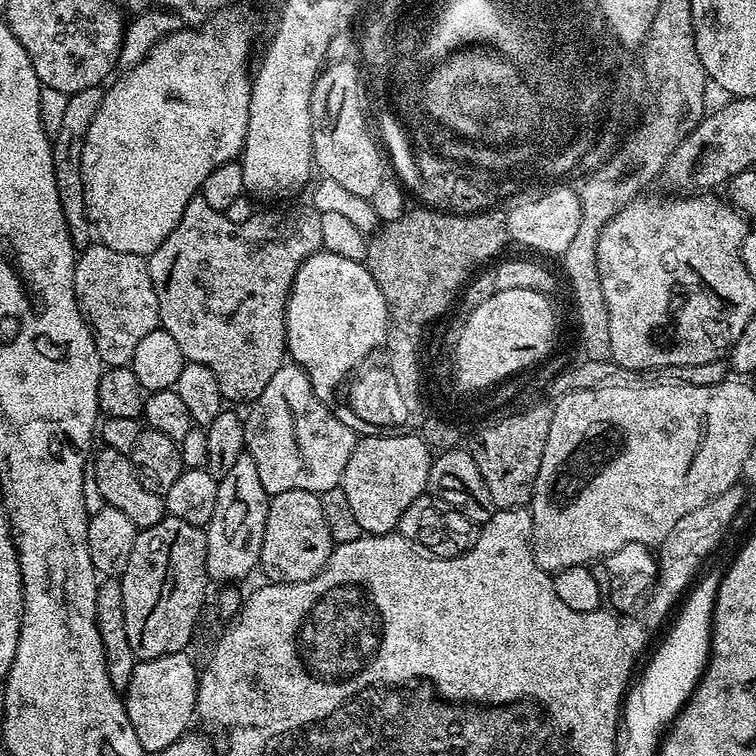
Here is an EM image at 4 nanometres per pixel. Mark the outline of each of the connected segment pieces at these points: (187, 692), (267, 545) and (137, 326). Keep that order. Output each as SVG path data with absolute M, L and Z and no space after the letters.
M187 651L166 654L162 658L150 658L133 663L132 677L128 680L128 696L123 697L124 709L128 711L130 722L138 734L138 742L142 742L145 753L159 754L166 746L189 731L188 723L192 715L197 715L196 694L198 691L198 664L188 657Z
M286 490L271 497L266 514L266 534L260 564L277 581L293 584L314 578L332 557L334 539L319 495L306 490Z
M93 242L77 255L72 285L80 310L96 338L101 365L108 368L131 365L138 342L160 327L158 294L147 259L139 252L123 252Z

